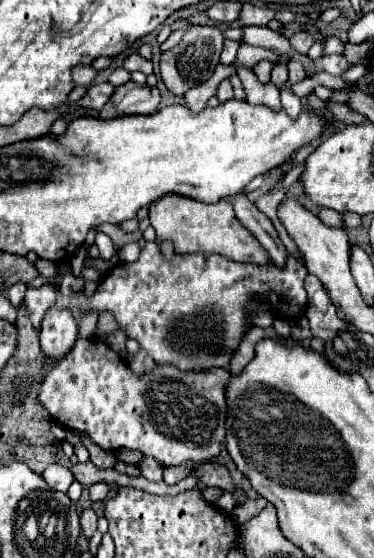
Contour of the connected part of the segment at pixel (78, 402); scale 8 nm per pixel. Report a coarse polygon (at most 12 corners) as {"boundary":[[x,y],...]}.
{"boundary":[[98,337],[44,377],[52,419],[162,465],[214,459],[228,369],[136,377]]}

